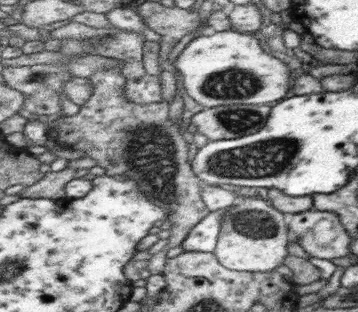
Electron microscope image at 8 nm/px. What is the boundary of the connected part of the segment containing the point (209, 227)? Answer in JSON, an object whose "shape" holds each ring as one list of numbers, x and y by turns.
{"shape":[[224,208,209,212,194,225,180,243,183,251,212,252,220,230,220,217,228,210]]}

